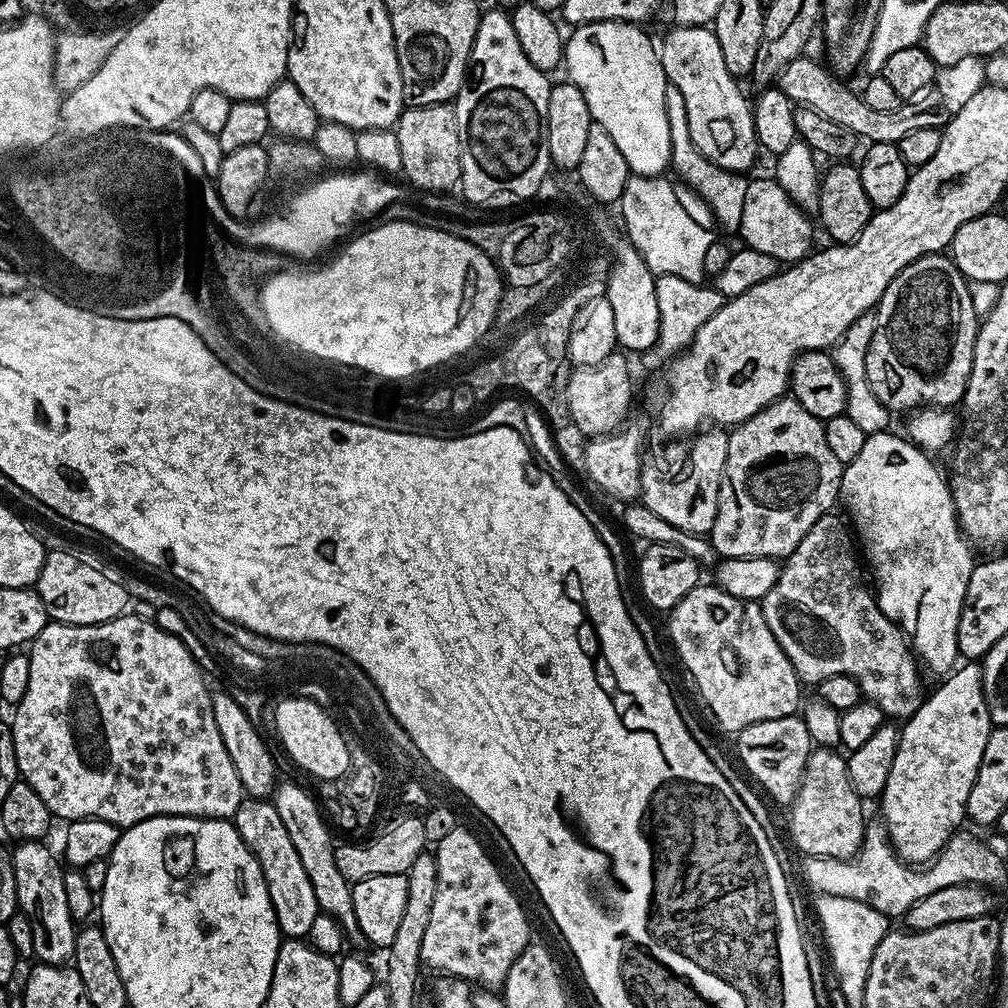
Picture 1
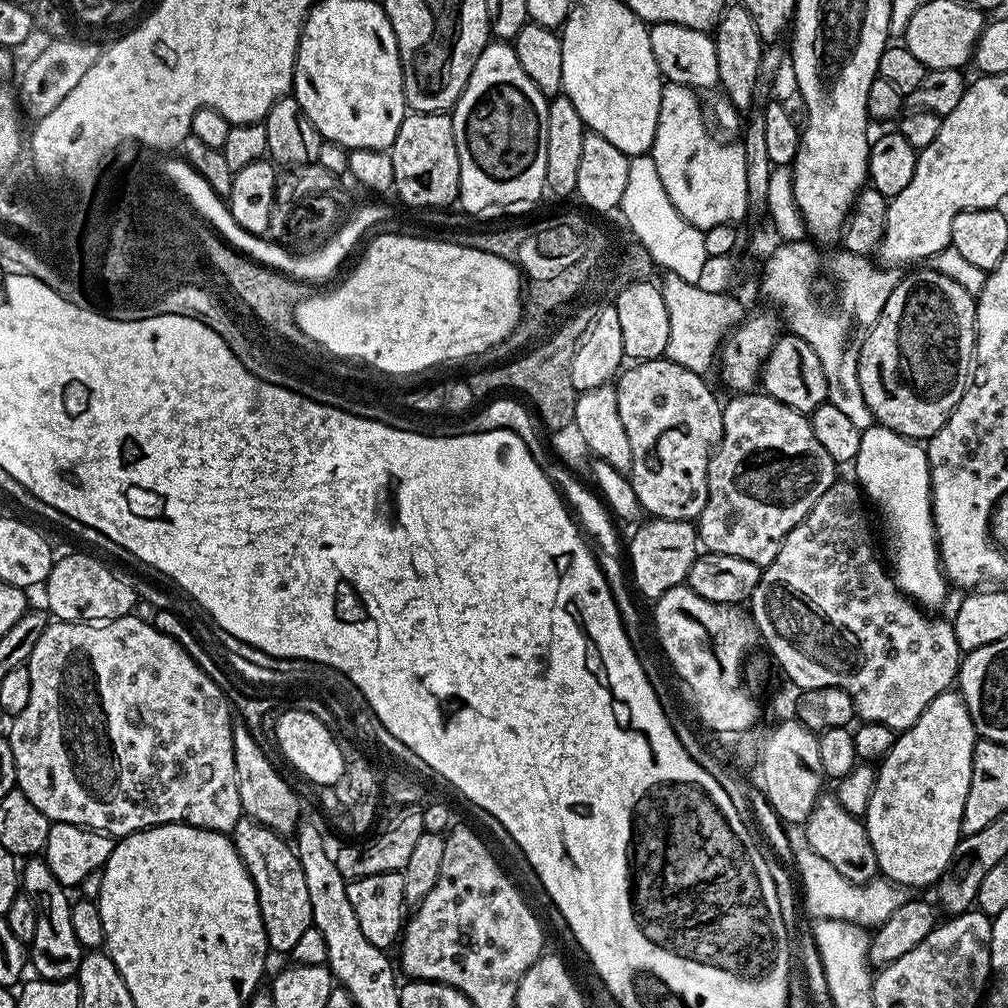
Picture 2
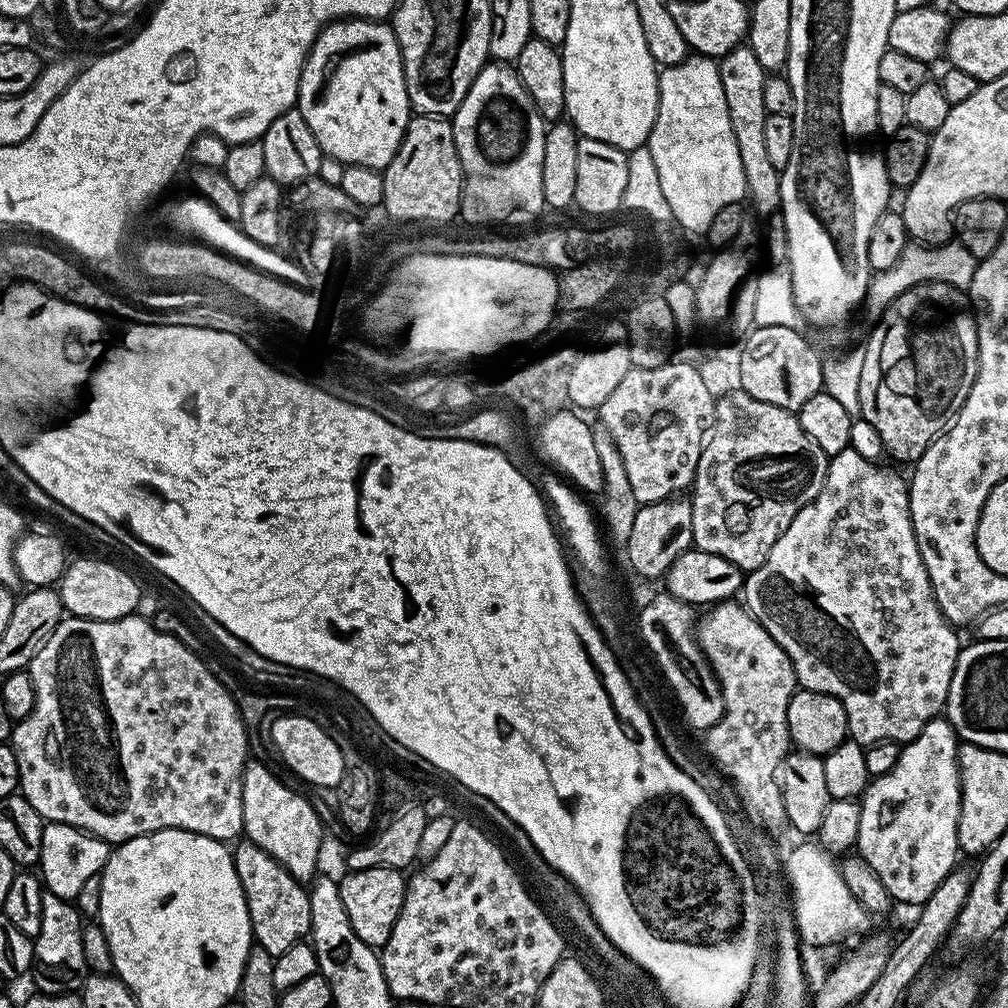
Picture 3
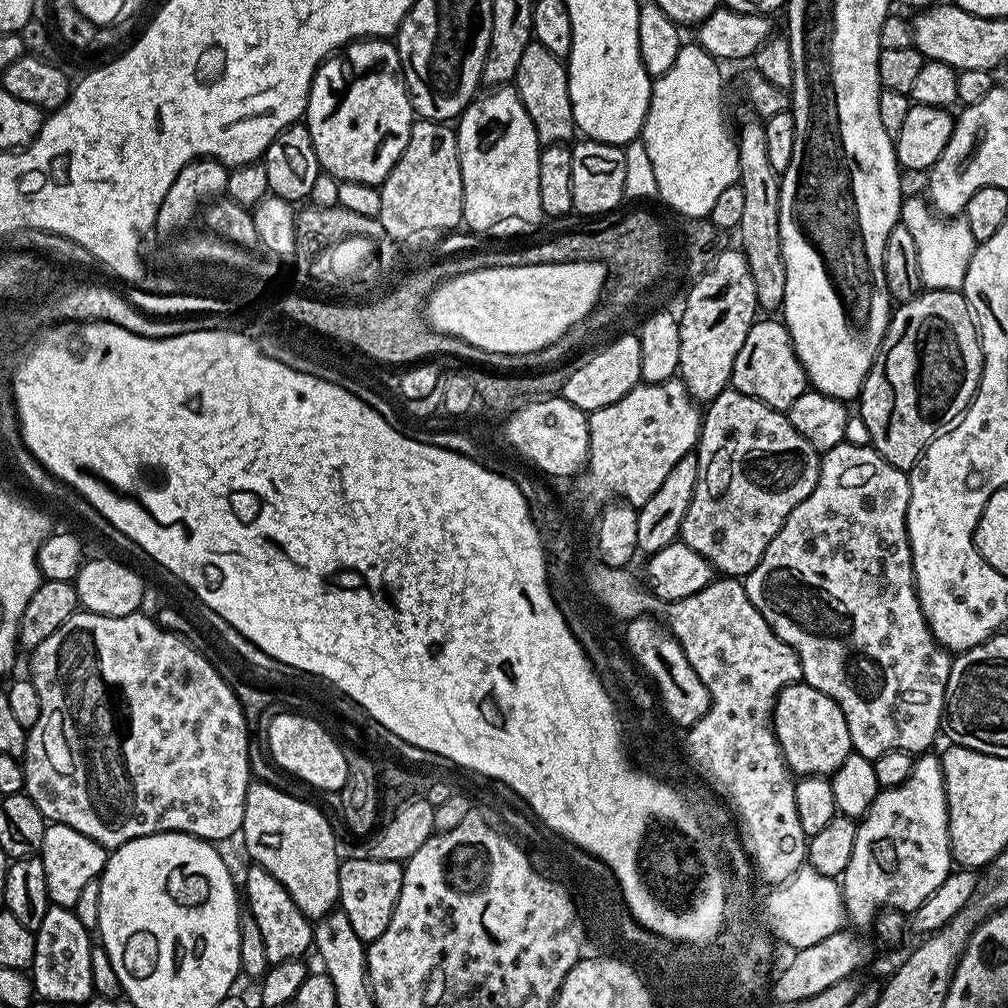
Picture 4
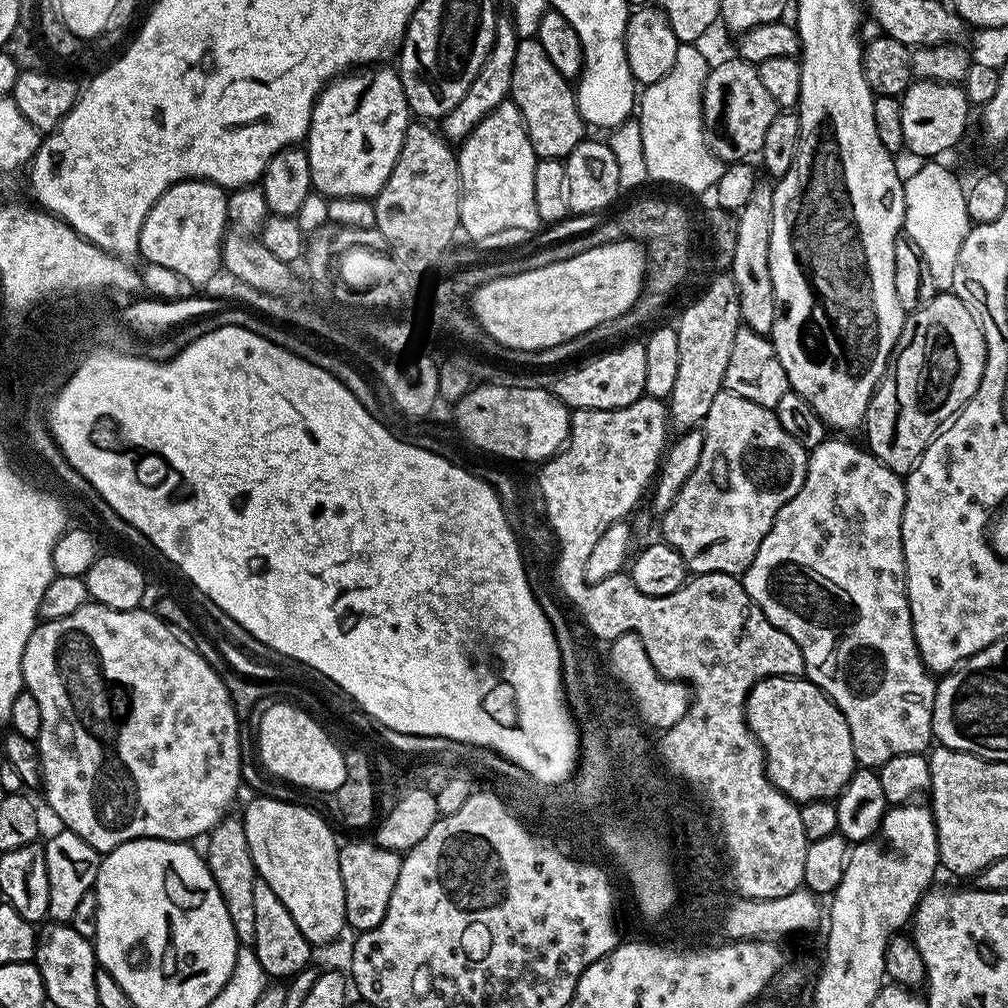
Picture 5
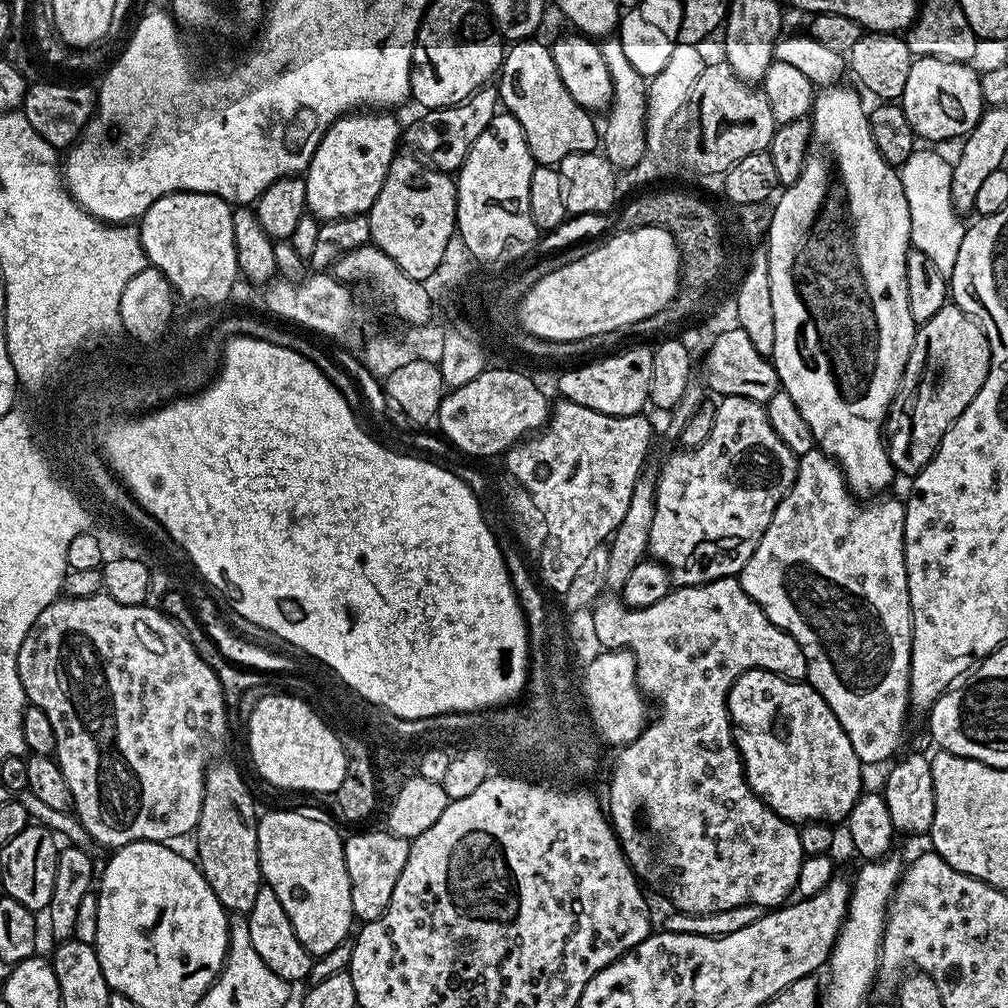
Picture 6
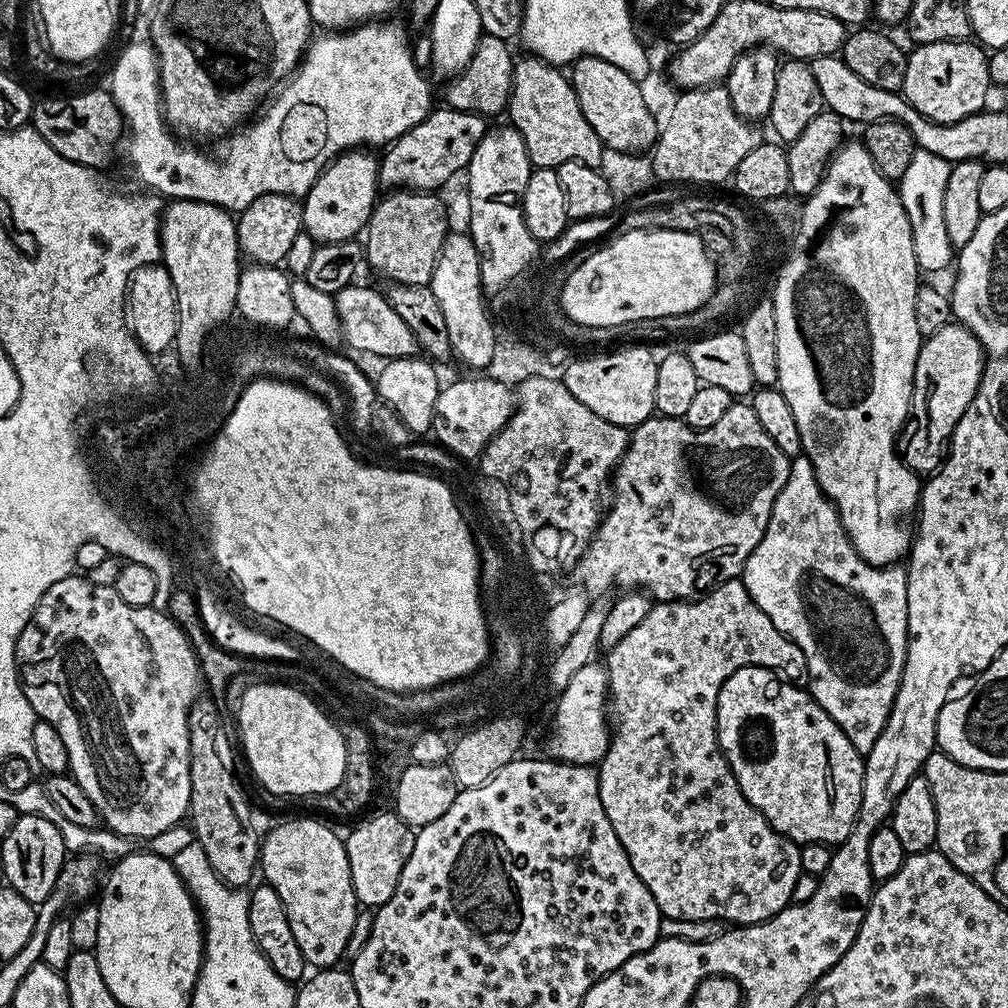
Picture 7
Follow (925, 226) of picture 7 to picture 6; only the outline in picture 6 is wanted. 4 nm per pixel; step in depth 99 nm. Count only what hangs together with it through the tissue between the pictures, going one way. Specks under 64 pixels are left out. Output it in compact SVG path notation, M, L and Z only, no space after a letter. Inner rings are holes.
M917 147L916 151L910 154L910 158L906 158L906 162L899 165L898 171L902 182L902 190L906 194L906 202L910 210L910 222L912 223L911 247L922 250L922 254L926 254L926 258L930 258L930 262L934 262L934 266L938 266L941 274L948 278L951 277L954 270L954 262L958 262L958 246L962 246L962 238L966 228L963 223L960 225L961 217L954 210L950 198L952 164L949 161L944 161L938 153L931 152L928 148L931 147Z

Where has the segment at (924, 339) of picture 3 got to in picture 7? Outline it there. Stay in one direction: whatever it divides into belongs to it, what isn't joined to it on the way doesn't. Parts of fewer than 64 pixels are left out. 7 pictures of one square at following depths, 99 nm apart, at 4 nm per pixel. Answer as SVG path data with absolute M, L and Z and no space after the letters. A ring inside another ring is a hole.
M959 322L942 326L942 330L938 330L938 334L927 337L921 343L918 362L914 370L914 386L912 387L912 411L910 413L912 433L909 434L908 441L905 444L903 441L902 444L902 459L910 471L917 474L932 474L943 465L946 459L946 449L952 438L952 431L958 426L962 414L966 414L980 385L985 359L984 347L978 342L976 335Z

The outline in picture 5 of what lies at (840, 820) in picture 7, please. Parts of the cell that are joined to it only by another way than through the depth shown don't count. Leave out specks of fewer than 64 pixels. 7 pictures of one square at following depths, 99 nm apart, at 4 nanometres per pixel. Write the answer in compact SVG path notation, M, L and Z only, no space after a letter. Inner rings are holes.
M768 676L765 680L759 680L750 690L748 701L744 703L744 719L748 721L749 732L764 751L764 770L770 782L799 805L815 800L835 801L856 772L858 765L846 718L836 709L827 694L807 678Z

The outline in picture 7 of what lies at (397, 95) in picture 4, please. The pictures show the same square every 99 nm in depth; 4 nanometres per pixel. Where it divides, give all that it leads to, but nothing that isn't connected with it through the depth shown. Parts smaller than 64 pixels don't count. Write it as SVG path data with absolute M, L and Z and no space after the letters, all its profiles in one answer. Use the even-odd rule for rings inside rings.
M345 150L341 152L335 160L325 167L319 178L314 182L314 186L303 196L303 231L308 232L310 238L316 240L317 245L355 240L367 229L368 219L371 218L372 209L376 207L378 199L378 173L380 170L379 159L375 155L372 157L368 152L371 151Z

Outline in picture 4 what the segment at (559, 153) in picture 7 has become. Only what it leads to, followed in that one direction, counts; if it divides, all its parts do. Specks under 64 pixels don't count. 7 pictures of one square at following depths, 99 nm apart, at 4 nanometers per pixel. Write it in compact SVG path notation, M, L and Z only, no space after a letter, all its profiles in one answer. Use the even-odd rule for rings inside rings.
M528 44L522 53L522 62L518 62L514 87L522 98L522 106L526 106L526 114L530 114L530 122L534 122L534 130L541 145L568 144L573 139L571 136L577 135L574 110L570 102L568 69L561 57L550 54L550 50L541 44Z

